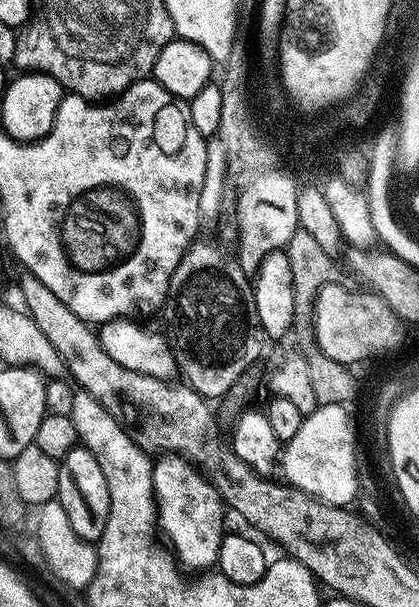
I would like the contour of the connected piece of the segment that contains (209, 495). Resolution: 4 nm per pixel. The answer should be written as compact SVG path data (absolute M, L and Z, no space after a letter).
M156 462L152 465L152 492L156 496L158 528L163 539L165 536L172 543L171 551L181 565L208 570L215 565L220 543L226 534L226 505L203 472L187 462L176 463L180 464Z

